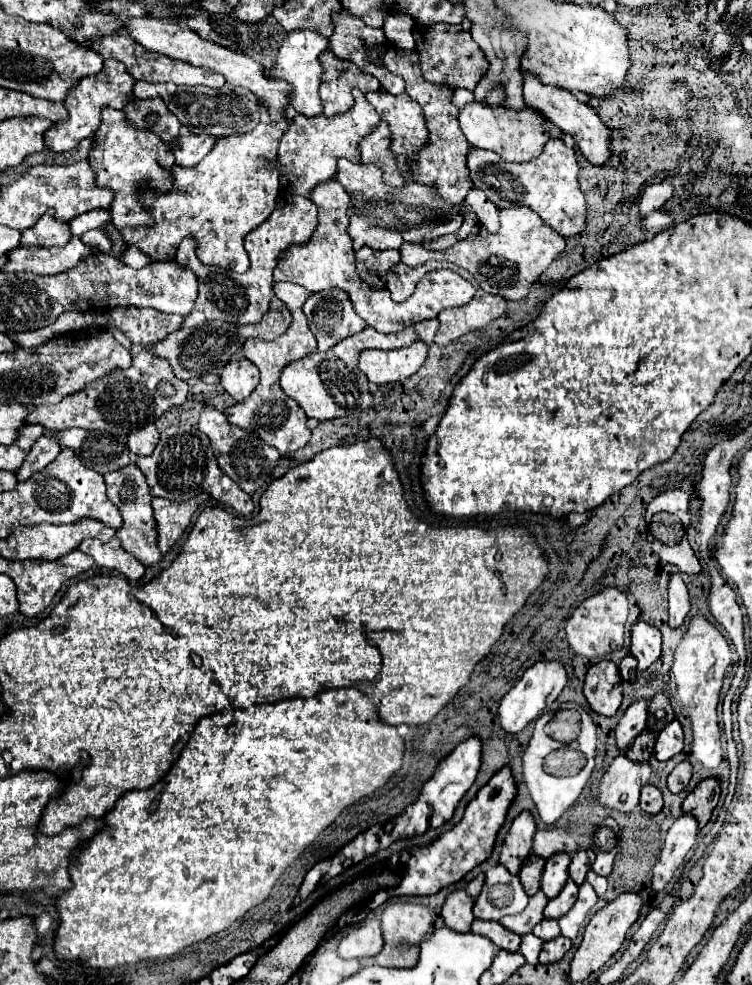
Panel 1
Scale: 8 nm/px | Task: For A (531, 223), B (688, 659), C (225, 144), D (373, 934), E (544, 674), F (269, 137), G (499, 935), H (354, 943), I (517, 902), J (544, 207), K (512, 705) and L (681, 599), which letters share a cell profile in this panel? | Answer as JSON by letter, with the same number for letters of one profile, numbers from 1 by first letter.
{"A":1,"B":2,"C":3,"D":4,"E":5,"F":3,"G":6,"H":4,"I":7,"J":8,"K":5,"L":9}

